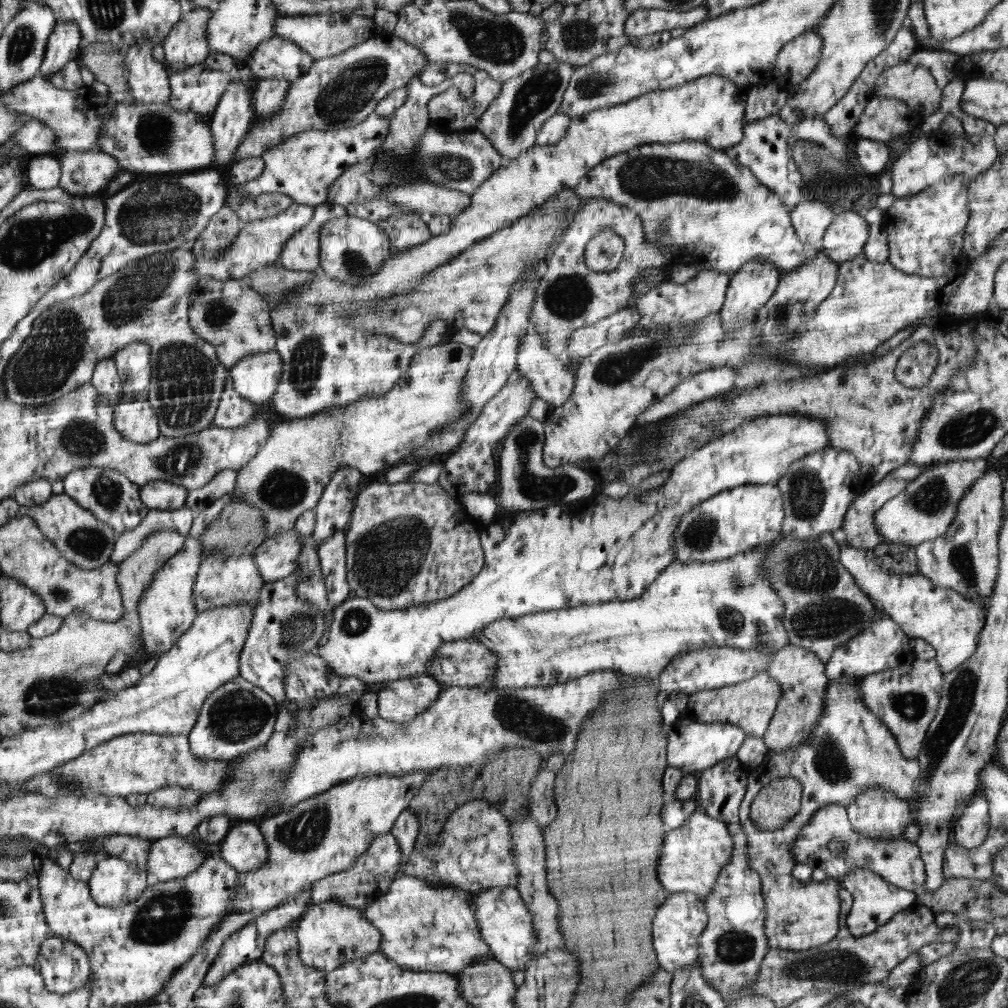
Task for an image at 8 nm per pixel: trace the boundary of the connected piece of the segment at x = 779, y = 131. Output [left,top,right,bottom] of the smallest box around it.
[726,114,801,208]

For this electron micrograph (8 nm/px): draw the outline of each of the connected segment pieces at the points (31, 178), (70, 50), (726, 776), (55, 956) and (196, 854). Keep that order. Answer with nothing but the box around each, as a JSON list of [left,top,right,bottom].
[[28,154,62,190],[40,21,83,79],[696,756,749,824],[37,930,91,995],[147,838,209,884]]

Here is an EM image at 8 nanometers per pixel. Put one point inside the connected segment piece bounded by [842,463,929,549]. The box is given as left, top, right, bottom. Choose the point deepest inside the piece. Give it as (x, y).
(859, 525)

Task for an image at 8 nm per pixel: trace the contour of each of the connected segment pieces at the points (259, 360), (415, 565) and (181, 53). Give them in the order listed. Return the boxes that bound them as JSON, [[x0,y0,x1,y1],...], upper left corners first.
[[229,350,283,405],[345,480,484,610],[164,10,211,73]]

